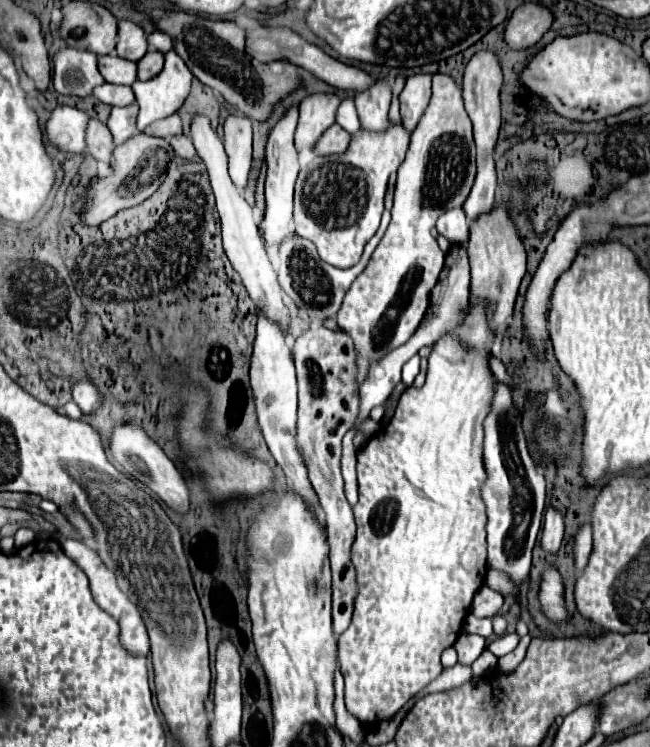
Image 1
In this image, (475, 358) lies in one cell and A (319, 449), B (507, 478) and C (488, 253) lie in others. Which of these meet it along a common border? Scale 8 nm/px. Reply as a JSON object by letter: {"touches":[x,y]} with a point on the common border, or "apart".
{"A":{"touches":[354,572]},"B":{"touches":[485,472]},"C":{"touches":[485,319]}}

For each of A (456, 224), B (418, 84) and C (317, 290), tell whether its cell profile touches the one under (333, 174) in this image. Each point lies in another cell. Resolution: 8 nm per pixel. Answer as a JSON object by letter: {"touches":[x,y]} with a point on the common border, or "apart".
{"A":"apart","B":{"touches":[405,128]},"C":{"touches":[332,264]}}

